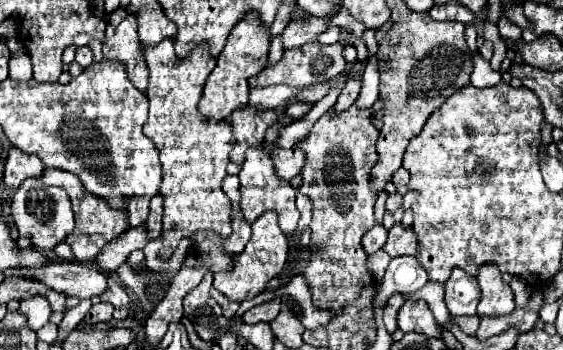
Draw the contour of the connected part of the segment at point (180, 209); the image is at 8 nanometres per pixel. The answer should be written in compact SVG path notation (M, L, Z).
M198 44L184 60L178 60L174 56L172 60L156 60L156 46L144 48L144 58L150 70L148 90L146 96L150 100L150 116L144 124L144 134L154 142L154 146L160 150L160 164L162 164L162 186L160 194L164 196L164 218L162 218L162 238L164 248L160 250L160 258L170 258L176 250L178 242L186 236L192 236L196 230L212 230L220 236L230 236L230 204L228 196L222 190L222 180L226 178L226 166L230 162L230 150L234 148L232 140L232 126L228 120L220 122L208 122L198 112L198 102L202 98L202 88L208 78L208 74L216 66L216 58L210 54L208 44Z

